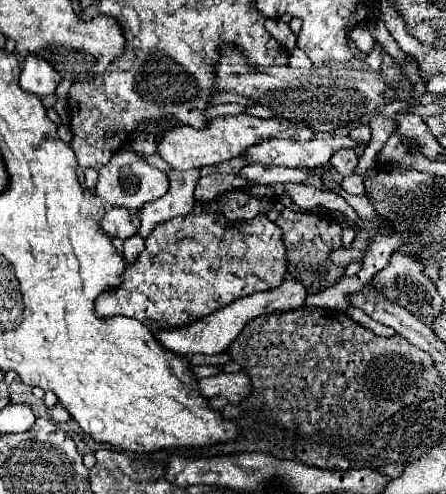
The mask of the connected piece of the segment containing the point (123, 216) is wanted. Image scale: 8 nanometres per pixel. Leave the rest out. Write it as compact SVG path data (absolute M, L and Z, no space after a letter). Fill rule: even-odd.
M111 207L105 217L101 219L101 229L109 235L109 237L131 237L137 233L137 227L131 223L131 215L125 209L119 207Z

